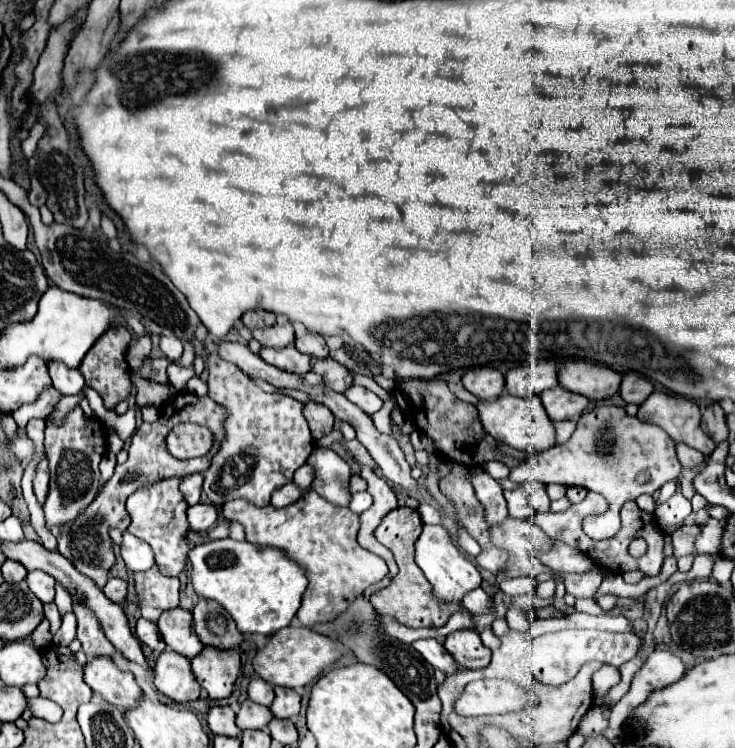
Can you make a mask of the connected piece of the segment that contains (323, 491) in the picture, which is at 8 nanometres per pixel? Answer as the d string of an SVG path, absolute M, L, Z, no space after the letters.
M316 447L312 451L308 463L316 469L316 477L312 483L314 491L326 497L330 503L348 505L350 491L346 487L350 479L350 465L330 449L322 447Z

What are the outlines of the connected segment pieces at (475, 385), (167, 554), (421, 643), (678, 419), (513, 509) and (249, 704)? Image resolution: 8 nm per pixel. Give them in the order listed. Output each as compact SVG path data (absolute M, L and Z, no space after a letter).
M474 367L462 375L462 385L480 399L496 399L504 389L504 375L492 367Z
M174 477L162 479L152 485L144 485L142 489L138 489L136 493L132 493L128 497L128 515L132 519L128 531L152 547L154 559L156 559L160 571L164 575L172 575L172 577L180 575L180 571L186 565L186 553L192 547L188 543L190 527L186 523L188 503L182 499L178 485L180 485L180 479L174 479Z
M418 639L412 643L412 647L428 661L432 663L432 667L442 669L446 675L454 673L454 659L452 655L436 641L436 639Z
M654 391L638 409L638 419L662 427L674 443L686 443L706 457L714 451L716 443L700 429L700 409L684 397Z
M522 489L504 490L504 497L507 501L510 517L520 517L520 519L530 519L532 517L532 509L530 509Z
M246 699L240 705L240 711L236 713L236 725L244 731L244 729L266 729L270 719L272 719L272 711L264 705L256 705L254 701Z

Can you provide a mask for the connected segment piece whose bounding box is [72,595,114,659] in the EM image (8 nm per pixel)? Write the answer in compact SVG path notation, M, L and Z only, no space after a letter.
M74 595L74 615L78 617L78 641L82 643L82 651L86 653L88 659L98 657L98 655L114 655L114 647L108 643L106 635L102 633L102 627L94 615L94 611L80 603Z

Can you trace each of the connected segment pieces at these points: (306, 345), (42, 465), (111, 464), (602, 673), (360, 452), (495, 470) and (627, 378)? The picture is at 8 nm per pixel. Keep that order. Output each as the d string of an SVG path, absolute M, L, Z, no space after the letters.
M296 333L294 345L296 345L298 351L308 353L308 355L312 355L316 359L328 357L328 347L326 347L322 335L318 335L318 333Z
M42 457L42 459L40 459L40 463L36 465L36 473L34 473L34 479L32 479L32 483L34 483L34 493L36 493L36 497L38 497L38 501L40 501L40 503L44 503L44 499L46 499L49 479L50 473L48 461L46 461L46 457Z
M110 451L102 457L102 463L100 463L100 471L102 471L102 483L106 483L112 473L114 473L114 467L116 467L116 455Z
M610 665L600 667L600 669L592 675L594 695L596 695L596 697L604 697L604 695L610 691L610 687L614 687L618 681L620 681L620 671L618 671L616 667L610 667Z
M354 439L354 441L346 441L346 447L354 453L354 457L356 457L358 461L362 461L362 463L368 465L368 467L374 467L374 461L370 459L370 453L366 451L366 447L364 447L362 443L358 443L358 439Z
M492 461L492 463L486 463L484 469L494 477L494 479L504 479L510 475L510 467L500 463L500 461Z
M626 373L622 379L622 385L620 385L622 399L626 403L636 403L636 405L640 405L652 391L654 391L652 383L638 373Z

